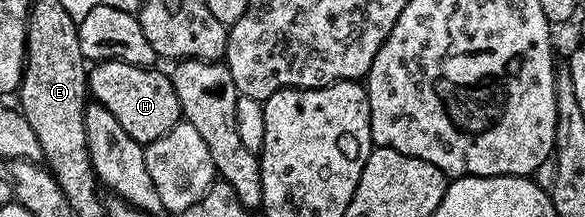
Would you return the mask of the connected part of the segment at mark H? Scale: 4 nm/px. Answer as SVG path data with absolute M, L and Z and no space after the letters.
M118 60L97 62L88 71L88 94L101 106L110 108L110 112L118 116L118 124L141 144L158 140L158 136L170 132L182 118L172 79L160 68L135 66Z

